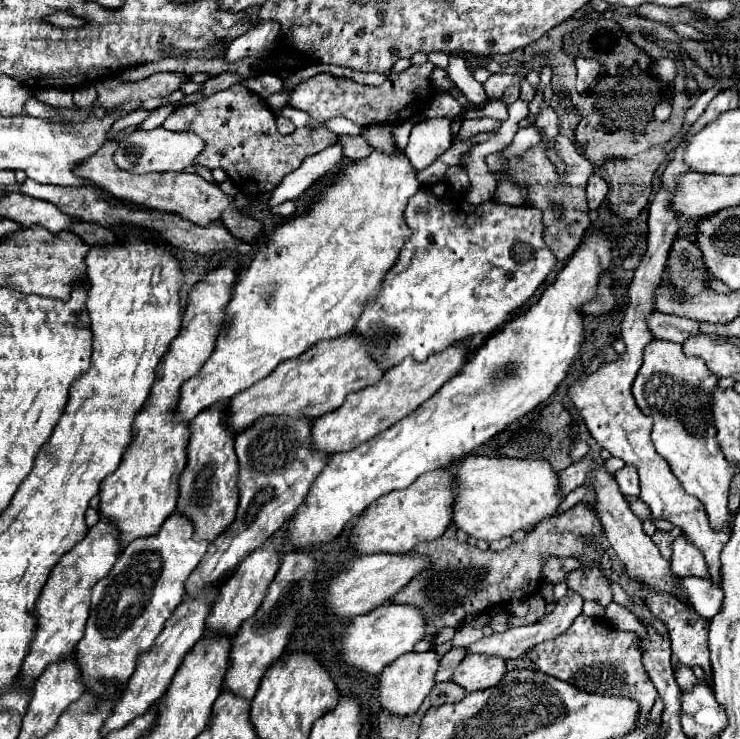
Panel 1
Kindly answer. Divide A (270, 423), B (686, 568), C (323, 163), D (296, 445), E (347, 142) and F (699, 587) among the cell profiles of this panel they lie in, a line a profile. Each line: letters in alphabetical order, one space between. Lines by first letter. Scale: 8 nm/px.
A D
B
C
E
F

